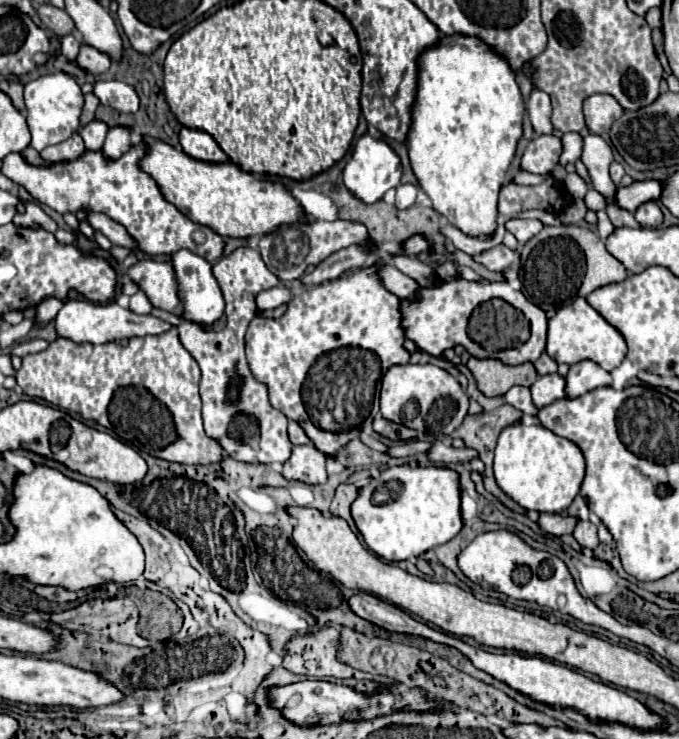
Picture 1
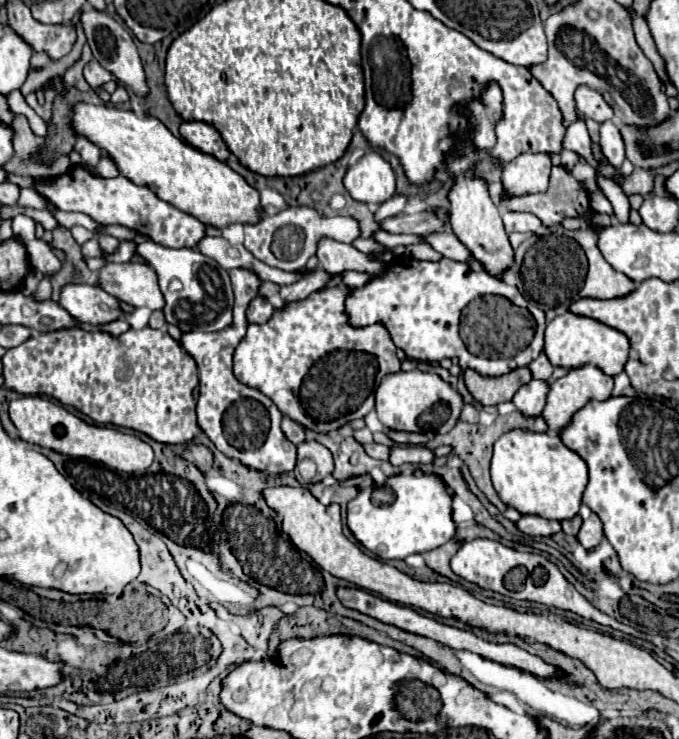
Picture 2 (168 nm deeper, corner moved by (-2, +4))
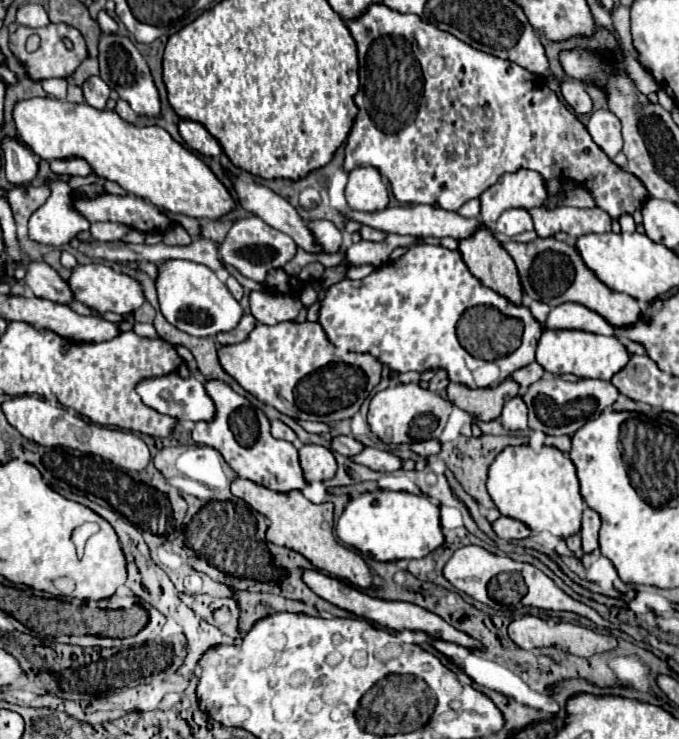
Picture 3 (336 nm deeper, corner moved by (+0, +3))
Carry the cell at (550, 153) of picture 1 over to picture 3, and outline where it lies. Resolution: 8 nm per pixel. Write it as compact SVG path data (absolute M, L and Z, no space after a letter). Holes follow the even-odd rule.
M518 169L510 175L502 175L494 187L488 187L482 195L480 219L488 227L492 227L498 217L508 209L532 209L542 207L548 199L546 181L542 175L530 169Z

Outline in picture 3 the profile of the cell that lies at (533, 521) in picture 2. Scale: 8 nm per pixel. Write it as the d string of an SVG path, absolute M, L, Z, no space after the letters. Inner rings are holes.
M500 517L498 521L492 523L496 535L500 539L506 539L506 541L512 541L512 539L526 539L530 537L530 527L526 527L522 521L518 519L510 519L510 517Z

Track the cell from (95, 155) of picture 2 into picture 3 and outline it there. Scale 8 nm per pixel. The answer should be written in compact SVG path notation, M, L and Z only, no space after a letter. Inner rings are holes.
M54 159L50 161L50 169L56 175L80 175L86 177L90 175L90 163L86 163L86 159Z

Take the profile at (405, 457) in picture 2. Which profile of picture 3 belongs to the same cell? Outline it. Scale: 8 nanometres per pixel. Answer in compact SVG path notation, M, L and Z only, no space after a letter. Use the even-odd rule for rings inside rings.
M366 447L360 455L356 455L352 459L360 465L366 465L366 467L370 467L374 471L382 471L382 473L398 471L404 465L404 461L400 457L396 457L394 453L384 451L384 449L372 449L372 447Z

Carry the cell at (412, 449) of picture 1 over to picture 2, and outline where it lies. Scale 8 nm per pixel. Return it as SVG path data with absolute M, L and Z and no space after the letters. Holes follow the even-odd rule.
M374 442L372 444L364 444L362 448L370 458L376 458L376 460L386 460L388 458L388 450L390 450L390 448L386 448L382 444L374 444Z

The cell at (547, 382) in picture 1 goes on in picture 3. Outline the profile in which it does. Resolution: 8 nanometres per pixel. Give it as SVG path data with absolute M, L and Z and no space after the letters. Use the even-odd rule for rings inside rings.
M516 395L514 399L510 399L500 415L500 421L506 429L526 429L528 427L528 407L522 399L522 395Z

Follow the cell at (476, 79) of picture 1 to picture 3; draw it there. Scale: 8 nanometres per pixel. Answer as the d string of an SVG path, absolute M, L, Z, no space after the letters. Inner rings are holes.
M478 227L478 231L474 235L470 235L470 239L460 239L460 247L458 247L466 267L470 269L470 273L486 287L494 289L496 293L504 295L506 299L510 299L512 303L520 303L522 301L522 285L520 285L520 277L518 271L514 267L514 259L510 259L508 251L502 247L502 243L498 241L496 233L490 227Z

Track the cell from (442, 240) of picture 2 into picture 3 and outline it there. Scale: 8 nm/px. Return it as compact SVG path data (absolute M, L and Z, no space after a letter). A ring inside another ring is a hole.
M388 235L380 243L358 241L346 249L346 259L348 259L350 267L358 267L358 265L380 267L390 259L390 253L396 247L412 247L412 245L420 245L420 243L422 243L422 239L414 239L412 235Z

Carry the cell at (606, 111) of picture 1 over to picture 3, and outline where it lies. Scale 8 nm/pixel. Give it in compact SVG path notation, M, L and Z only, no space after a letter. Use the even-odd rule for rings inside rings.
M566 81L566 83L560 85L560 89L562 89L562 97L574 109L576 115L592 113L592 99L590 99L590 95L588 95L588 91L584 89L582 83Z

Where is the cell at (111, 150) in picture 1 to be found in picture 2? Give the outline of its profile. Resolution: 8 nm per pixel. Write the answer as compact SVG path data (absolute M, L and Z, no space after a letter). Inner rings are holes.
M100 158L100 164L96 166L96 170L92 170L94 176L100 176L100 178L116 178L118 176L118 170L116 170L116 164L110 160L110 158Z

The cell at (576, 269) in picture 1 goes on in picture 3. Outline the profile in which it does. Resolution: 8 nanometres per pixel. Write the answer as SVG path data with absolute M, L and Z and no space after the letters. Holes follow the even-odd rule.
M538 237L530 243L512 243L508 239L502 239L502 243L518 267L522 289L534 301L542 301L550 307L556 307L556 305L568 303L568 301L582 303L616 327L630 325L640 317L642 309L640 309L638 301L632 295L622 295L618 291L610 291L610 287L606 287L594 275L594 271L590 271L586 267L586 263L582 263L582 257L578 255L578 249L572 243L564 243L554 237L550 237L550 239Z

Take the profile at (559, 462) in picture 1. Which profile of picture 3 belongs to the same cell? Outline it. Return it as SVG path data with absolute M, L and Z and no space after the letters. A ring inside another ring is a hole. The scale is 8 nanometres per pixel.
M518 445L518 447L506 447L504 451L500 451L488 471L488 493L502 515L526 523L532 531L550 531L552 535L562 537L562 539L580 531L584 501L580 495L576 467L572 459L556 447L544 445L540 451L534 451L530 445Z

